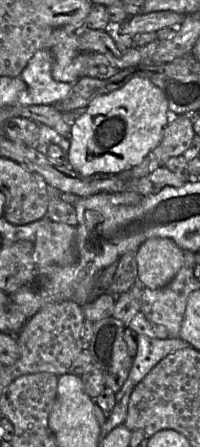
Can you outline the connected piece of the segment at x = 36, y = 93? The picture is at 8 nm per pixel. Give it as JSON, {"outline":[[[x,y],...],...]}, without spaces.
{"outline":[[[47,49],[36,51],[28,61],[20,74],[27,85],[18,100],[20,105],[53,105],[70,93],[73,84],[59,82],[52,77],[53,62],[54,57]]]}

